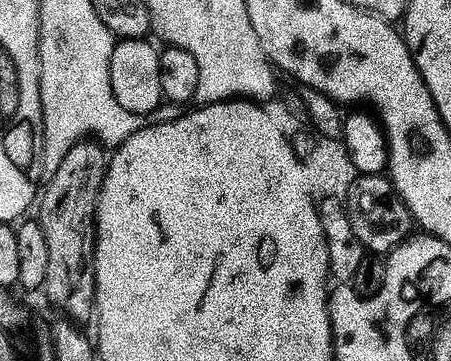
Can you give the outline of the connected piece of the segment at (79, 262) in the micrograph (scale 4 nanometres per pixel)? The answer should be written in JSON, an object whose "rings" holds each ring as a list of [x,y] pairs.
{"rings":[[[82,141],[67,153],[63,165],[59,165],[59,173],[48,180],[49,188],[46,191],[44,188],[39,199],[39,222],[50,251],[44,290],[49,291],[54,308],[81,323],[90,315],[92,318],[95,311],[97,285],[93,256],[97,250],[97,203],[106,170],[106,148],[97,141]]]}

